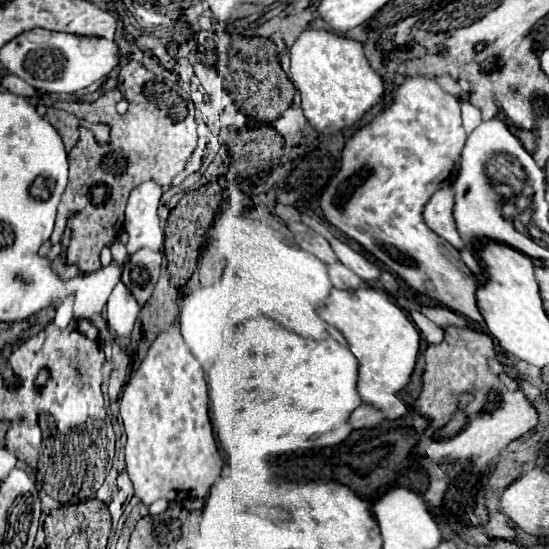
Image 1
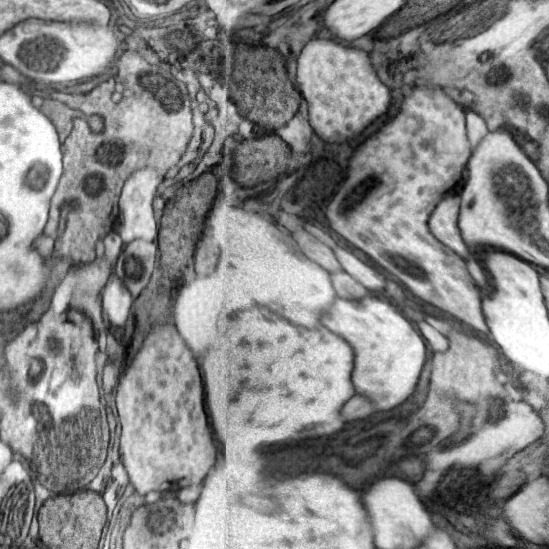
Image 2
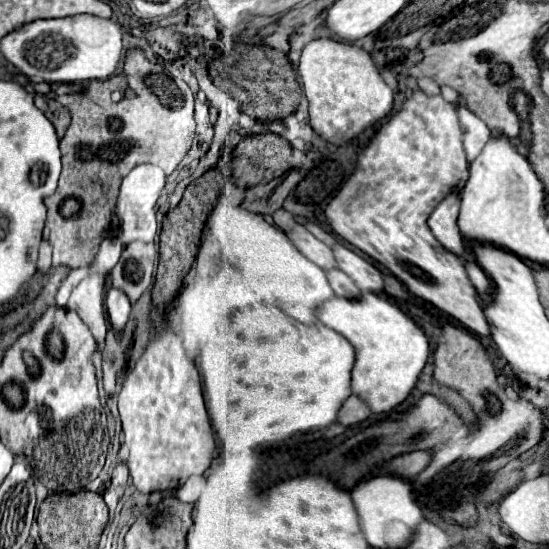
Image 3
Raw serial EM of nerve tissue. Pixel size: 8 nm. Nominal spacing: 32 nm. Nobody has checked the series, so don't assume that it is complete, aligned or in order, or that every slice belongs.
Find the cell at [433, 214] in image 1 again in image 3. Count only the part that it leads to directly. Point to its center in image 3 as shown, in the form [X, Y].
[443, 223]

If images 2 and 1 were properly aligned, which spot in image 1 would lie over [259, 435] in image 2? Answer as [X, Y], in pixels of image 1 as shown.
[265, 445]

